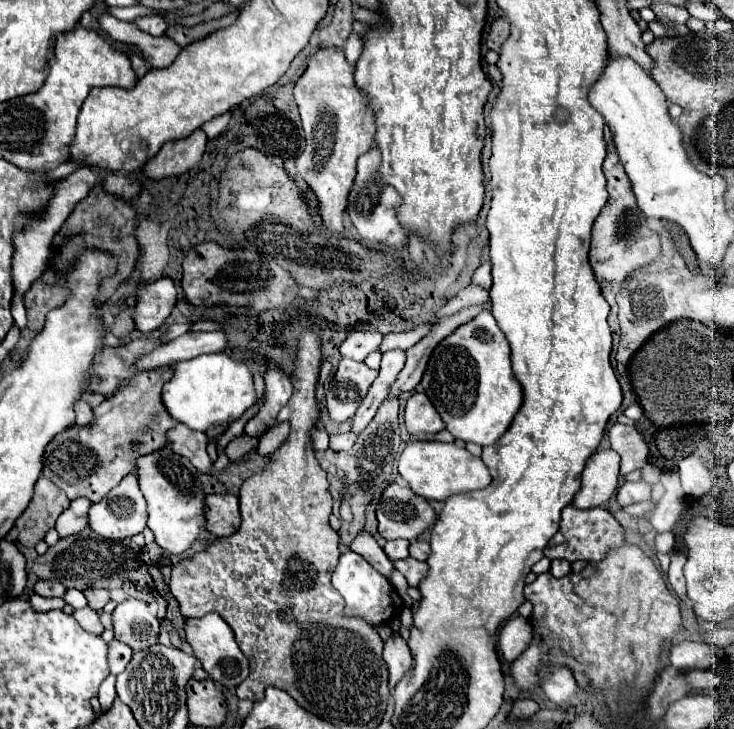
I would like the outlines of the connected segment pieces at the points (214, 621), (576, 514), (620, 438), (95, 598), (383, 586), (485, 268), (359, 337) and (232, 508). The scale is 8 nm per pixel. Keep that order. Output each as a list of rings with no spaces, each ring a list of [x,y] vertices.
[[[208,613],[202,619],[186,619],[184,631],[186,631],[186,641],[192,647],[194,657],[202,663],[202,669],[208,673],[212,681],[232,691],[248,677],[248,661],[244,653],[240,651],[230,625],[218,613]]]
[[[572,505],[562,509],[562,521],[558,533],[550,539],[550,543],[544,549],[544,555],[548,559],[566,559],[570,563],[574,561],[602,561],[608,551],[614,551],[624,545],[624,529],[622,525],[612,517],[608,509],[596,507],[596,509],[576,509]]]
[[[614,423],[612,429],[608,431],[610,437],[610,445],[612,449],[620,455],[620,475],[630,473],[634,469],[642,469],[648,457],[648,445],[644,441],[644,437],[638,433],[636,427],[628,427],[628,425],[620,425]]]
[[[86,589],[84,595],[88,599],[88,607],[92,607],[96,611],[100,611],[110,601],[110,593],[106,589]]]
[[[344,551],[340,555],[340,563],[332,573],[332,585],[340,591],[340,595],[346,601],[346,615],[364,617],[370,625],[386,623],[392,617],[396,617],[402,609],[402,599],[398,597],[392,583],[386,577],[382,577],[362,555],[354,551]]]
[[[482,263],[482,265],[476,269],[476,273],[474,273],[474,277],[472,277],[472,285],[478,285],[478,287],[482,287],[482,289],[490,289],[490,285],[492,285],[490,263]]]
[[[352,331],[348,339],[342,343],[342,357],[350,357],[354,361],[364,361],[368,353],[376,351],[382,341],[382,333],[378,331]]]
[[[236,495],[206,497],[206,529],[216,537],[228,537],[240,527],[240,509]]]

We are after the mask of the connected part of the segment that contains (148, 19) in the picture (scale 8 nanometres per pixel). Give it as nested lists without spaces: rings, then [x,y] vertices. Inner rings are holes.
[[[150,13],[150,15],[146,15],[146,17],[136,17],[134,23],[140,25],[144,31],[148,31],[148,33],[154,35],[154,37],[164,35],[164,31],[166,31],[166,27],[168,27],[166,21],[164,21],[164,17],[162,17],[162,15],[156,15],[156,13]]]

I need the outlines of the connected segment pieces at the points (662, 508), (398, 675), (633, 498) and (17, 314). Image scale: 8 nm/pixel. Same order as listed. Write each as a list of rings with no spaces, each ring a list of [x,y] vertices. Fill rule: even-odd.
[[[664,473],[660,477],[660,483],[666,487],[666,493],[658,501],[658,507],[650,517],[650,525],[656,529],[656,533],[664,533],[672,529],[672,525],[676,523],[682,511],[682,497],[684,497],[678,473]]]
[[[392,633],[384,641],[384,661],[390,671],[390,689],[392,689],[412,665],[410,649],[408,649],[406,641],[400,637],[400,633]]]
[[[626,481],[620,489],[618,489],[618,495],[616,495],[616,499],[618,499],[618,503],[622,505],[622,507],[626,507],[626,505],[632,505],[632,503],[642,503],[642,501],[650,501],[650,485],[646,483],[646,481],[634,481],[634,483],[630,483],[630,481]]]
[[[14,293],[14,299],[11,301],[11,314],[14,319],[14,324],[23,329],[27,325],[26,309],[24,309],[24,303],[22,303],[22,295]]]

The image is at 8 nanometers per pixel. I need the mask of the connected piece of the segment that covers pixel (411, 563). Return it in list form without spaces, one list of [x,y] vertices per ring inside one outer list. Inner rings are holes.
[[[406,557],[406,559],[398,559],[398,561],[394,561],[394,567],[406,577],[406,581],[408,581],[410,587],[418,587],[420,579],[426,575],[426,569],[428,569],[426,563],[416,561],[416,559],[412,559],[412,557]]]

